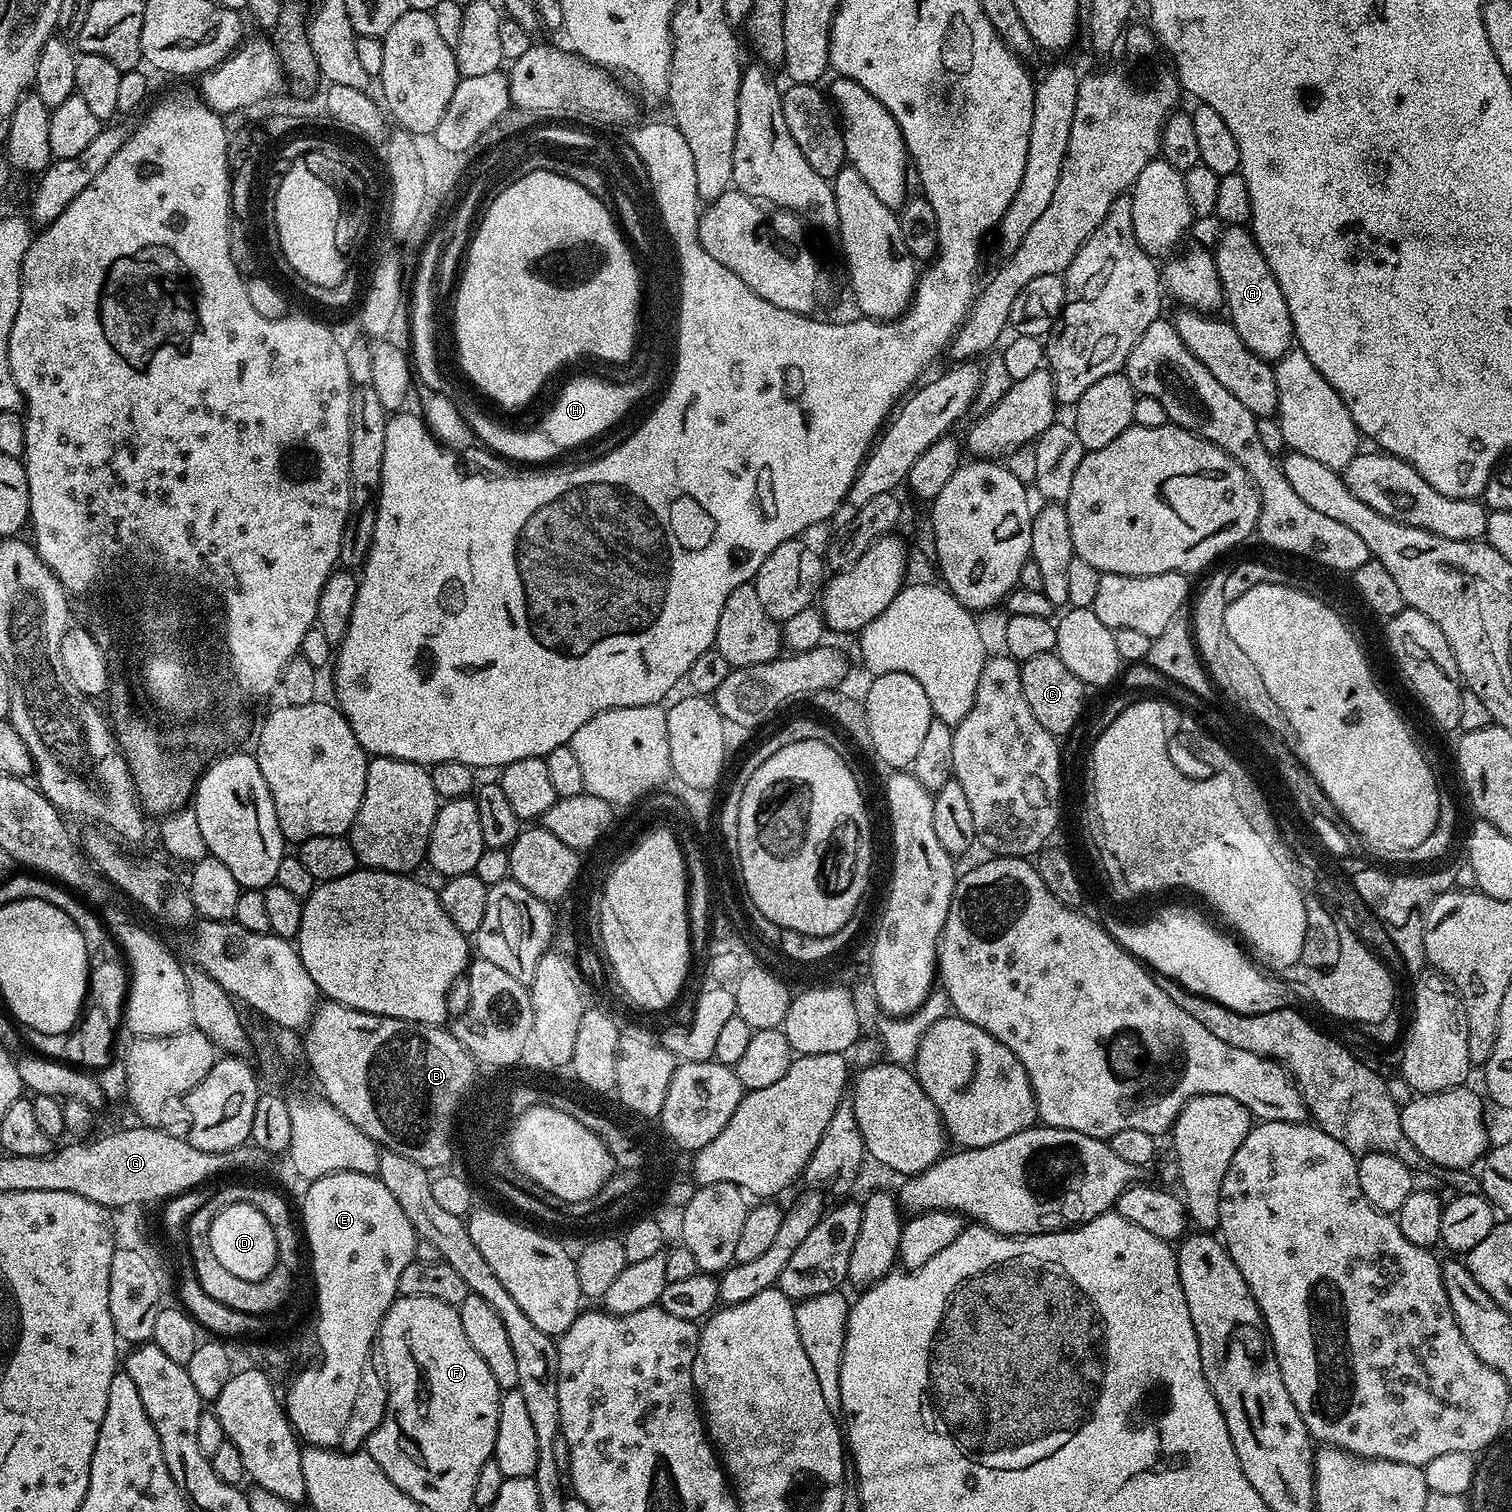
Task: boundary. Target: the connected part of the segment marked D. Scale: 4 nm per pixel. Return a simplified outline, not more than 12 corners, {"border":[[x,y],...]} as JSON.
{"border":[[227,1204],[208,1225],[225,1270],[258,1282],[282,1248],[266,1214]]}

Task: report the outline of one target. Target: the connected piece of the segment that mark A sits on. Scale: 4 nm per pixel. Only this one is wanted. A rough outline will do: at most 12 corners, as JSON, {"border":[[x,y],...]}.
{"border":[[1247,227],[1214,247],[1227,319],[1253,354],[1294,348],[1282,286]]}

